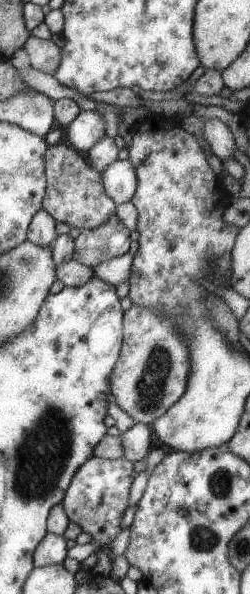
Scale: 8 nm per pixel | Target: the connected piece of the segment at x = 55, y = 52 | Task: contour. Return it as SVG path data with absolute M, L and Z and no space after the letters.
M29 35L21 47L28 55L30 67L33 70L52 75L60 61L60 50L52 40L40 40Z

